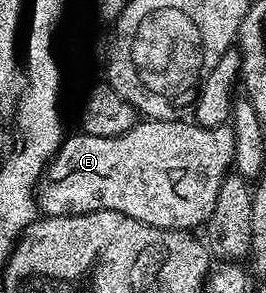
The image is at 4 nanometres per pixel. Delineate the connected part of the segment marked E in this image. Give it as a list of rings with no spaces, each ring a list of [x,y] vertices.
[[[180,118],[172,119],[151,119],[148,121],[139,121],[127,133],[123,133],[119,137],[95,137],[84,133],[76,133],[77,135],[65,137],[61,143],[61,147],[53,155],[52,159],[45,165],[45,170],[38,180],[35,194],[37,197],[37,206],[42,216],[50,215],[82,215],[83,213],[91,213],[92,211],[114,211],[115,213],[123,213],[127,217],[135,217],[135,221],[143,221],[147,225],[155,225],[159,229],[171,229],[172,231],[192,232],[193,227],[200,228],[211,217],[211,213],[215,209],[217,198],[219,197],[219,189],[223,185],[225,176],[230,174],[233,167],[233,154],[235,153],[235,137],[233,136],[232,126],[222,125],[220,127],[203,127],[196,121],[190,123],[180,123]]]

